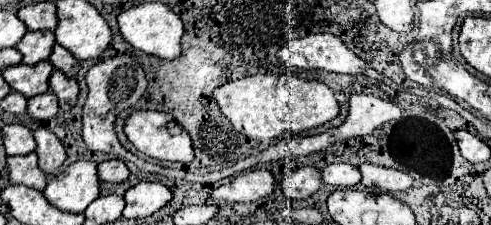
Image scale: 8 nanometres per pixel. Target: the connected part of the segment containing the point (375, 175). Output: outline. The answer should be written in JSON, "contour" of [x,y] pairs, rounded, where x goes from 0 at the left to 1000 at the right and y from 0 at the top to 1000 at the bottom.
{"contour":[[[737,724],[729,751],[737,769],[741,831],[774,831],[790,858],[823,849],[823,840],[839,831],[839,787],[823,760],[790,751],[790,742],[774,742],[774,733],[754,733],[754,724]]]}

